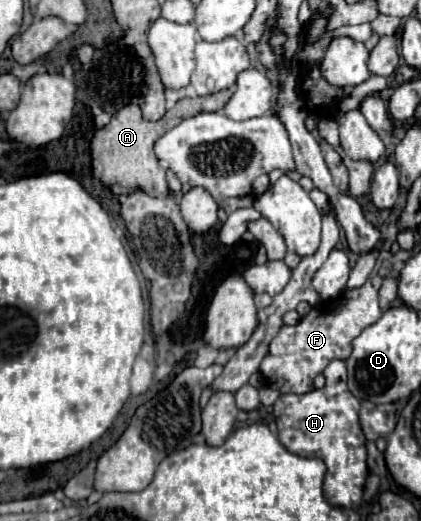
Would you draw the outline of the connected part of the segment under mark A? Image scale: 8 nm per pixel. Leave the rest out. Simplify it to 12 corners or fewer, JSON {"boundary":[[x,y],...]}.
{"boundary":[[231,91],[183,99],[159,121],[119,109],[91,139],[93,175],[157,195],[155,141]]}

